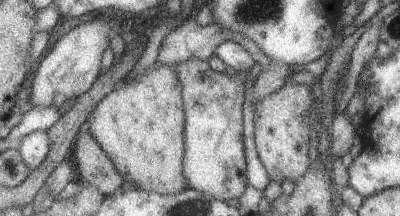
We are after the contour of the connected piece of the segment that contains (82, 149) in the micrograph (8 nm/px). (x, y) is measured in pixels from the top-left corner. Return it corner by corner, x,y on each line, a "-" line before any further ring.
91,130
80,134
74,154
82,181
98,188
106,197
125,184
126,176
116,168
109,153
95,140

